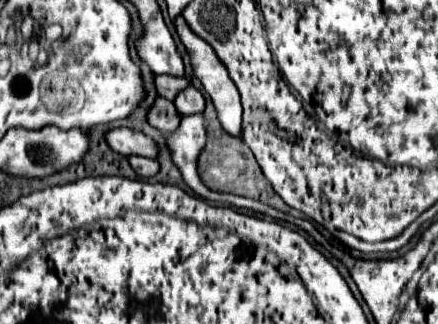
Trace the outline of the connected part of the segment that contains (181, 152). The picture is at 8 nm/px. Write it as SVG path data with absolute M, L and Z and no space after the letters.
M203 114L183 116L179 130L173 132L173 136L167 136L167 142L169 142L171 154L173 154L173 162L177 164L177 168L183 174L183 180L189 184L189 188L195 194L199 194L211 202L223 204L223 206L235 206L235 208L245 208L245 210L255 212L255 200L235 196L235 194L215 192L203 184L203 180L197 172L197 160L207 142L207 128L205 128Z

